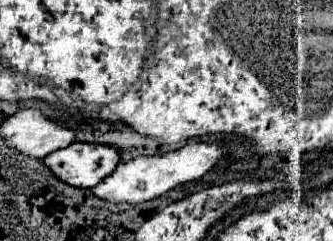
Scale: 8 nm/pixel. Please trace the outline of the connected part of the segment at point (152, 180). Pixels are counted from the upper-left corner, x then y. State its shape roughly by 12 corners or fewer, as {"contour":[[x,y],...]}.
{"contour":[[192,140],[138,156],[92,188],[108,202],[146,202],[198,180],[224,142]]}

